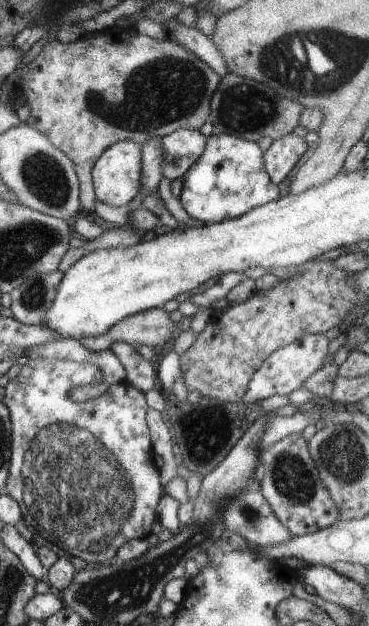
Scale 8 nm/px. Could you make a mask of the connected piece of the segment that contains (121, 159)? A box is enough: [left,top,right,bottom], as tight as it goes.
[91,140,140,207]

